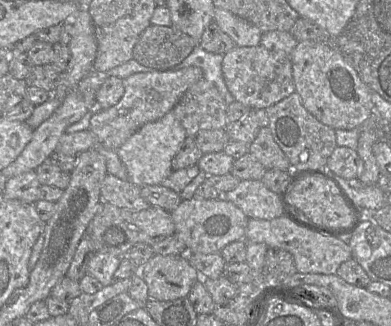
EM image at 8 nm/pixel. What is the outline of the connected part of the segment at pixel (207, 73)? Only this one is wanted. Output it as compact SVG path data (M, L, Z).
M196 45L193 51L178 65L168 70L179 70L189 66L196 66L202 69L203 78L213 83L216 82L221 92L228 99L228 105L235 101L229 92L222 74L222 61L224 54L215 54L204 50L200 45Z

